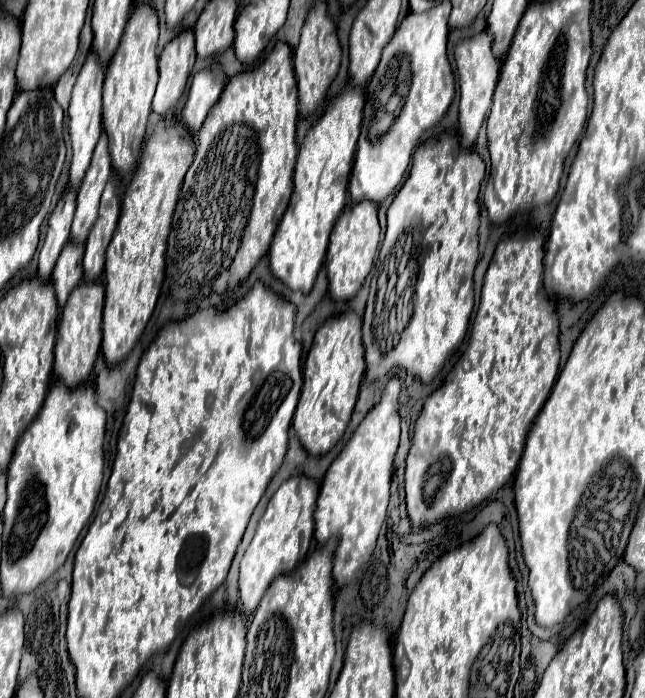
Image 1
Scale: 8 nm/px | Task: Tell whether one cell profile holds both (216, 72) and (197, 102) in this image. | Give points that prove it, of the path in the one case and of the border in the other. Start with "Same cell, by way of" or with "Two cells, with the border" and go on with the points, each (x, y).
Same cell, by way of (203, 86)

